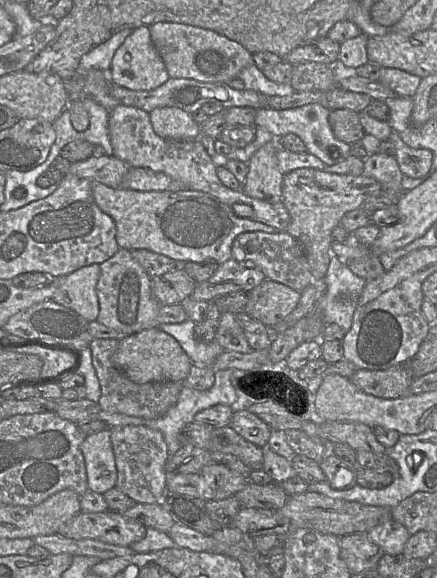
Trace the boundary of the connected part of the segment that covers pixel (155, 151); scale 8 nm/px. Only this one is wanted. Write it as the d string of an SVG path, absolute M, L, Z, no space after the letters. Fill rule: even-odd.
M123 104L115 106L109 113L108 121L110 141L113 147L113 155L126 162L131 168L149 168L156 172L163 172L180 182L185 190L197 190L207 193L219 201L230 205L233 209L235 203L250 205L253 209L253 220L274 227L277 231L285 231L290 223L290 215L282 201L270 203L264 200L249 197L242 190L232 190L225 186L217 176L216 164L207 153L200 139L165 139L159 136L153 129L149 113L146 111Z

